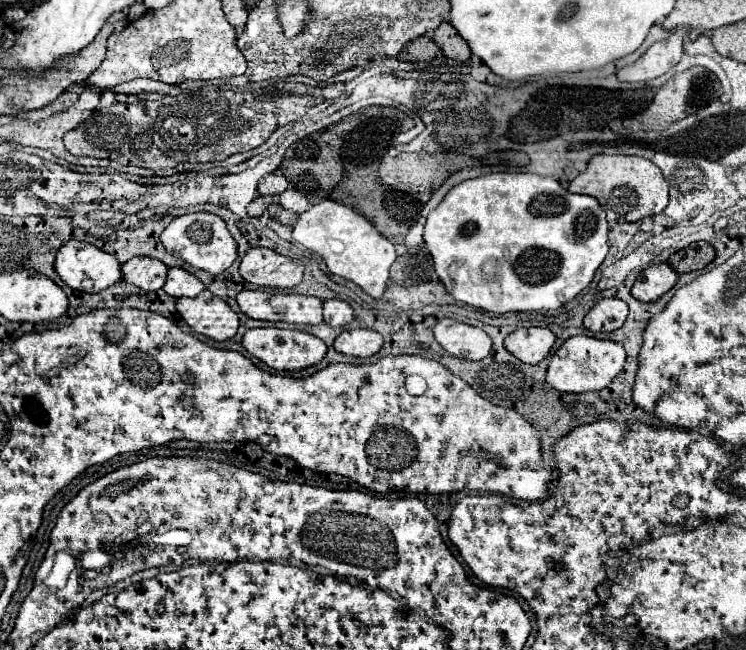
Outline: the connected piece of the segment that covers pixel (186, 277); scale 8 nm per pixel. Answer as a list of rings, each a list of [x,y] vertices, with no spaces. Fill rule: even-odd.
[[[169,268],[169,274],[167,274],[167,282],[163,286],[163,290],[173,296],[173,298],[183,298],[183,296],[199,296],[205,286],[199,278],[195,278],[193,274],[189,274],[187,270],[183,268]]]

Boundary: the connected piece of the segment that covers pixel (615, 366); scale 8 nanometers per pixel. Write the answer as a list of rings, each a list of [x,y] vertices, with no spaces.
[[[573,336],[565,340],[565,344],[551,358],[547,370],[547,382],[561,392],[581,394],[591,390],[603,390],[623,370],[623,364],[625,364],[625,350],[621,344],[589,336]]]

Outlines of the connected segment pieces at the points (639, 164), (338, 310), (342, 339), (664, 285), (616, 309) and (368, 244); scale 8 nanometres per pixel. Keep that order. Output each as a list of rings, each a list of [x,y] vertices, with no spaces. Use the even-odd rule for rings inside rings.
[[[597,154],[589,160],[589,166],[583,174],[579,174],[569,184],[569,192],[573,194],[587,194],[597,198],[597,202],[607,212],[607,220],[619,220],[619,222],[637,222],[645,216],[661,214],[669,200],[669,186],[647,158],[637,156],[607,156]]]
[[[325,300],[323,302],[323,316],[329,326],[347,326],[353,322],[353,308],[343,300]]]
[[[355,328],[355,330],[343,330],[335,342],[333,348],[345,356],[357,356],[357,358],[369,358],[377,354],[383,346],[383,336],[369,328]]]
[[[651,264],[637,276],[631,296],[639,302],[655,302],[675,286],[677,278],[679,274],[669,264]]]
[[[617,298],[599,300],[583,318],[583,326],[591,332],[611,332],[623,326],[627,318],[627,304]]]
[[[321,200],[299,216],[297,224],[293,226],[293,240],[317,252],[331,274],[355,282],[375,300],[383,296],[389,282],[391,262],[397,258],[395,246],[353,208],[335,200]]]

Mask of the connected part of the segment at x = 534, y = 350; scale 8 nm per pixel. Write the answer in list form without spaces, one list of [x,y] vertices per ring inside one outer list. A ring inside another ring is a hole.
[[[519,328],[505,338],[505,348],[525,364],[539,364],[555,344],[555,334],[547,328]]]

